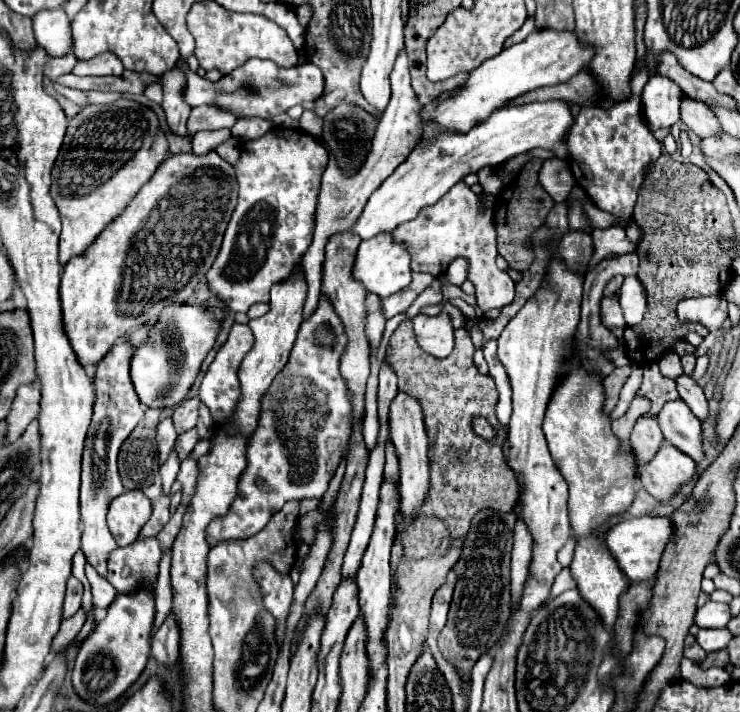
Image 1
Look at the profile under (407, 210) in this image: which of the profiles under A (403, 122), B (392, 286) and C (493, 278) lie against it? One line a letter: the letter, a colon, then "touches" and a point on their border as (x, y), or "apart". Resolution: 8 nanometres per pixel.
A: touches (378, 188)
B: touches (375, 235)
C: touches (427, 207)

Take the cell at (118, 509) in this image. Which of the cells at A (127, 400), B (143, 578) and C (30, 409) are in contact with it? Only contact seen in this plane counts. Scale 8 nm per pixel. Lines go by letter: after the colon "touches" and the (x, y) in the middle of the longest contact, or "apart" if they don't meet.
A: touches (106, 520)
B: touches (128, 544)
C: apart

